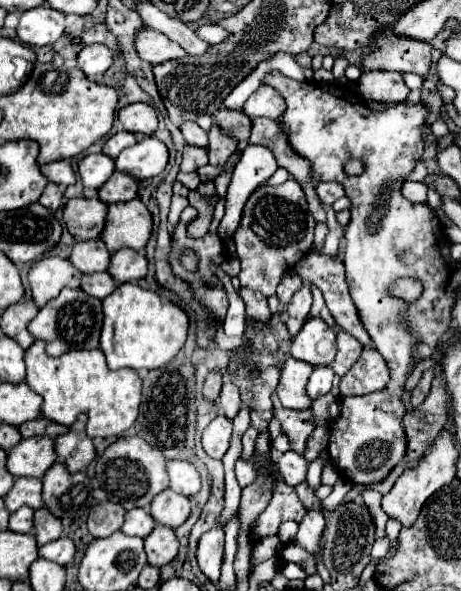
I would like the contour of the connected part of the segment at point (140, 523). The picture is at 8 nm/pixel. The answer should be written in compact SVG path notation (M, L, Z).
M132 509L126 513L126 519L124 519L124 525L120 531L126 535L136 535L136 537L144 539L146 535L152 533L154 527L156 527L156 523L146 509Z

